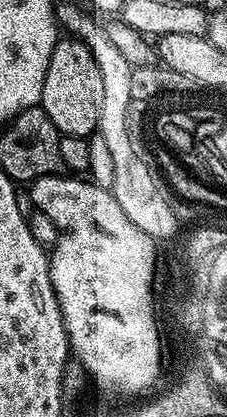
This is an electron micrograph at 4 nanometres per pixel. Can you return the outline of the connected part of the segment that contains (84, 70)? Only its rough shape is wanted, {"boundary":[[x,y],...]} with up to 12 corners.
{"boundary":[[80,38],[59,39],[40,106],[62,136],[97,129],[104,78]]}

